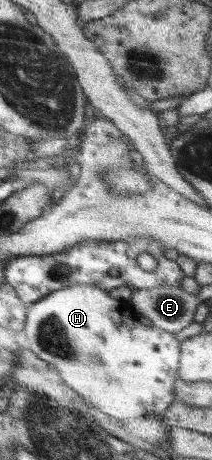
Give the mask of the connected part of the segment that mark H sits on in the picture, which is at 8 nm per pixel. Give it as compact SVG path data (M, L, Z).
M72 285L58 289L57 291L52 291L27 307L25 335L27 335L27 339L29 339L29 349L31 349L31 353L35 353L37 357L41 357L41 360L59 370L59 376L63 378L65 384L72 390L75 390L79 396L85 398L89 404L99 409L99 411L120 420L140 418L147 415L160 417L167 411L169 404L175 399L175 387L173 387L173 384L175 384L175 378L178 377L180 341L175 338L174 334L157 326L152 325L145 327L144 324L137 325L137 323L135 323L135 315L131 315L127 309L119 311L119 305L121 305L121 300L112 298L109 296L109 292L93 285Z

